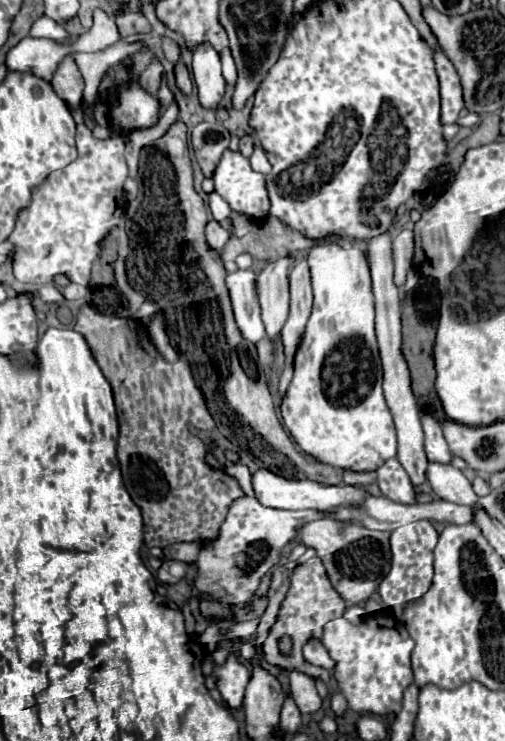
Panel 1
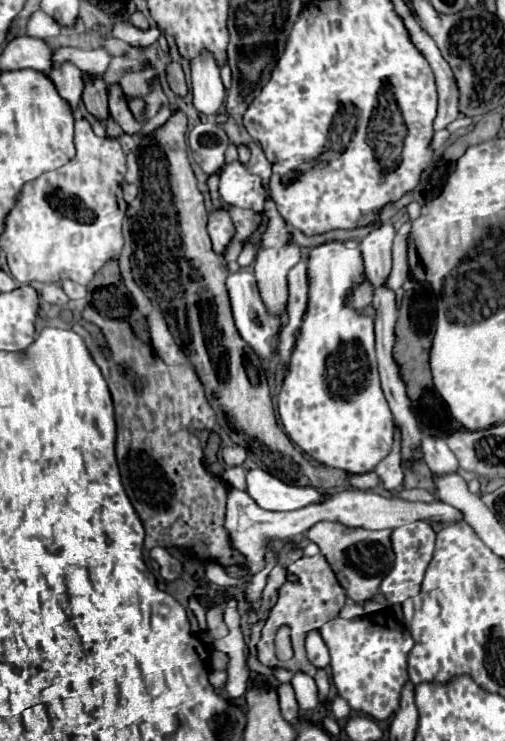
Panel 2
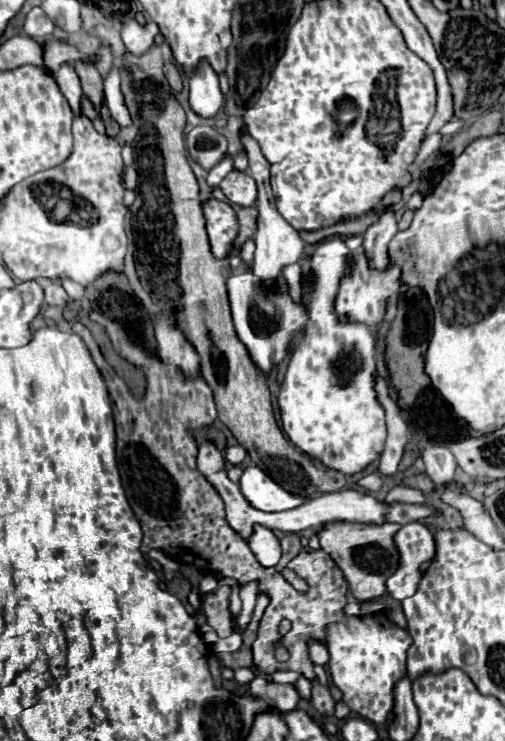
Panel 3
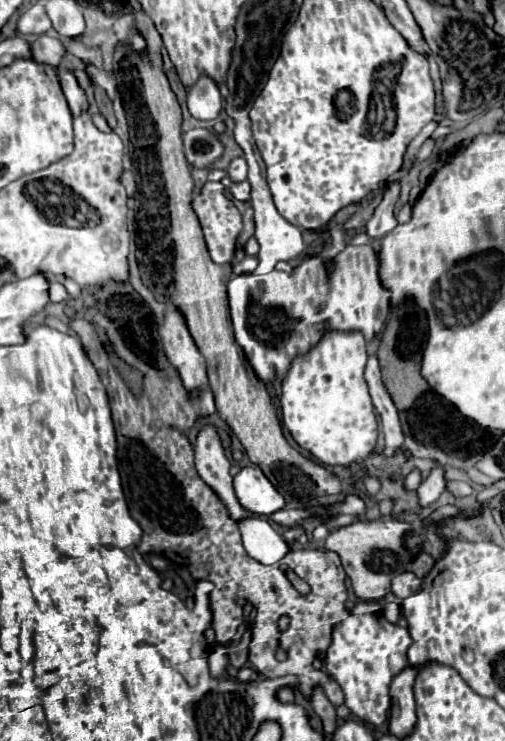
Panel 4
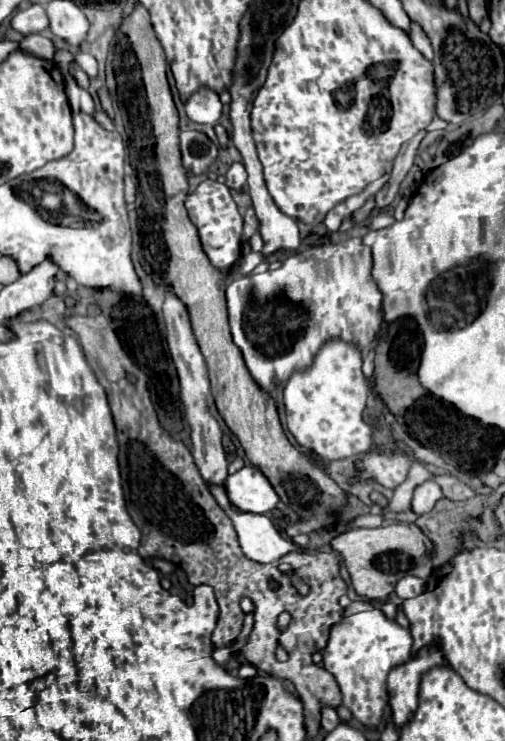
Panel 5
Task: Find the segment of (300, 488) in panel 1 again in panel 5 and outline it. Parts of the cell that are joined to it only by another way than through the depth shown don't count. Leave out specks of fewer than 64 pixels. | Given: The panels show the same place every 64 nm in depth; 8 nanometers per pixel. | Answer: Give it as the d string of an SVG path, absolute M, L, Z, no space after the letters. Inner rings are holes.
M244 466L236 474L230 474L226 480L226 494L242 512L266 514L280 504L272 484L256 466Z

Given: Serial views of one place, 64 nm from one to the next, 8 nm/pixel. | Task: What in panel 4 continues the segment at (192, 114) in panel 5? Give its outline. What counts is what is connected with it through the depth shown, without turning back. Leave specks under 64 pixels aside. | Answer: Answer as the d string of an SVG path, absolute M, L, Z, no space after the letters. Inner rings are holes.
M200 76L188 90L188 110L196 120L214 120L222 108L218 84L210 76Z

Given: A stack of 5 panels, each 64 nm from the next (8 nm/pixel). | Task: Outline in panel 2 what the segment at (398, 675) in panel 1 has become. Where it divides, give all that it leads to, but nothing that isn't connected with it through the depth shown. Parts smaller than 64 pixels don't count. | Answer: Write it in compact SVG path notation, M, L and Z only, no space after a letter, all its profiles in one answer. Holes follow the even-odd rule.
M376 612L358 620L334 618L320 630L330 650L330 666L338 694L348 700L352 710L386 720L400 708L400 692L408 682L408 654L414 646L410 632L392 614Z

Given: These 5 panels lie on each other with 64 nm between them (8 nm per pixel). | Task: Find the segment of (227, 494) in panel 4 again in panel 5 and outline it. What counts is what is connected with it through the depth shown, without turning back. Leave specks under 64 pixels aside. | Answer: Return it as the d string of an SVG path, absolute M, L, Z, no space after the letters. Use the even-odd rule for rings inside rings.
M168 290L166 302L164 302L164 318L166 318L166 342L172 354L172 362L178 370L180 378L180 398L186 408L186 420L192 428L192 456L200 470L200 476L206 484L216 484L224 488L224 480L228 478L228 460L222 448L222 432L218 422L208 412L210 404L210 382L208 382L208 370L204 356L196 344L196 338L190 328L190 318L186 312L186 306Z

